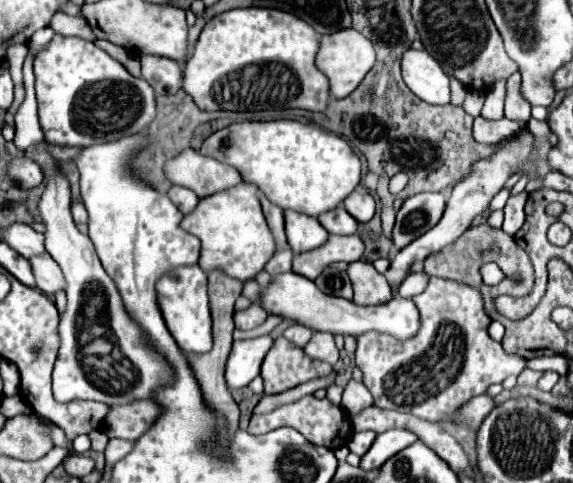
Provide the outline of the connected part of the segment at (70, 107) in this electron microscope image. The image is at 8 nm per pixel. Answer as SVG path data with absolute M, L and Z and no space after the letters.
M55 35L33 61L39 123L45 141L65 147L89 147L141 133L155 119L153 87L127 73L127 69L79 37Z

